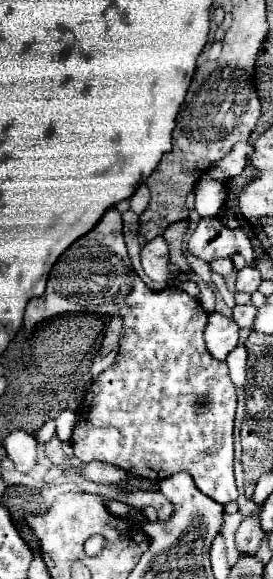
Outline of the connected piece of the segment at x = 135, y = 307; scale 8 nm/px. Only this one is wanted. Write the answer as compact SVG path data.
M110 207L92 231L76 239L60 255L50 271L46 293L28 301L24 325L30 331L36 323L62 313L110 313L122 315L124 319L116 363L94 379L92 387L78 407L78 423L74 425L74 433L70 439L74 455L82 463L104 461L146 479L166 479L176 471L188 471L196 487L216 503L226 505L230 501L236 501L238 489L234 485L232 471L232 427L238 395L234 383L230 381L228 365L214 359L206 351L204 330L209 315L186 291L174 287L152 291L136 275L126 253L122 237L122 217L118 209Z

